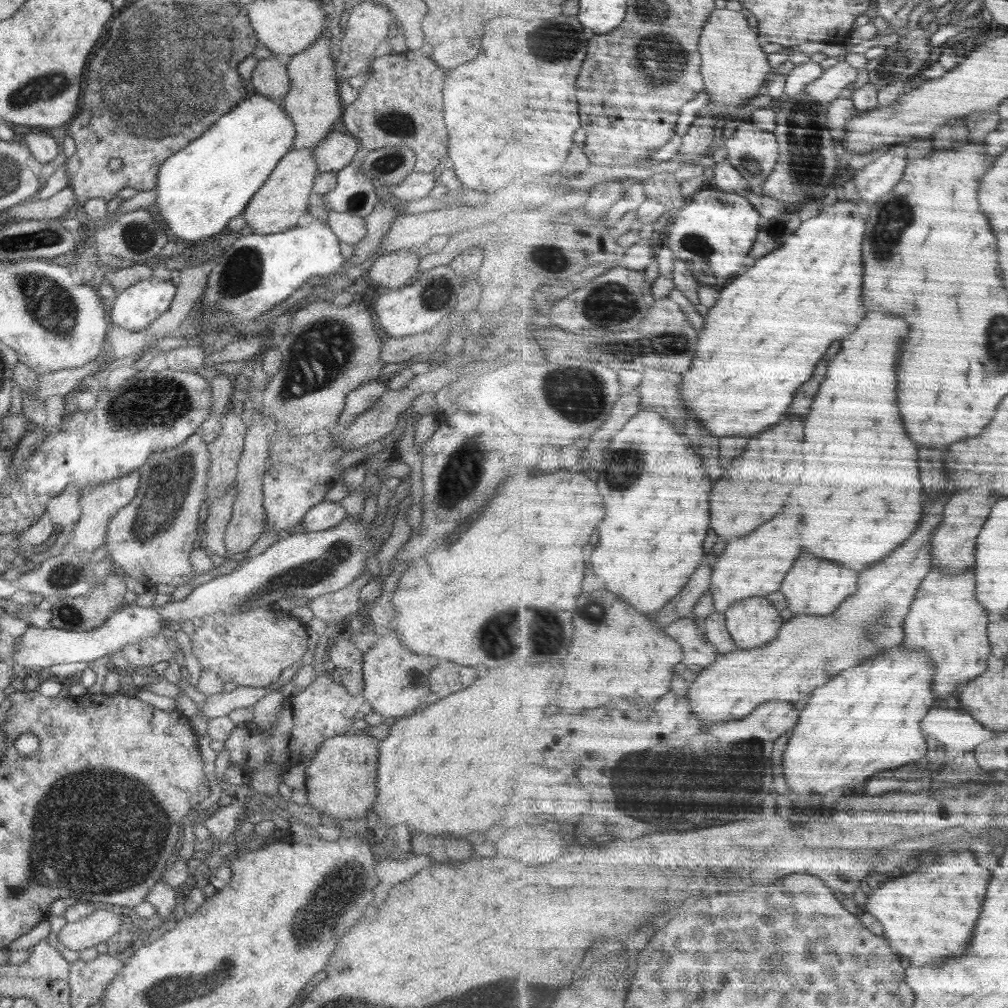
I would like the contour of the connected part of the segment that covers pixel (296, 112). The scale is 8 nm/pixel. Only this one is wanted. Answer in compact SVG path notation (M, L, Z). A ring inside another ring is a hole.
M327 29L316 42L310 44L304 52L286 60L291 88L281 101L294 124L294 143L292 150L307 149L316 146L333 130L336 120L342 116L344 103L339 95L338 74L335 72L331 54L332 33Z

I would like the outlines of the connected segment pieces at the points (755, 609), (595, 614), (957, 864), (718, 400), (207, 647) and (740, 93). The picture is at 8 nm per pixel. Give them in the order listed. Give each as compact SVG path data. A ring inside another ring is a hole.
M767 596L740 600L726 614L730 632L742 650L770 644L779 638L786 623Z
M596 590L580 598L576 644L566 660L566 678L562 692L558 692L560 706L568 714L608 706L616 698L650 706L672 691L672 678L686 652L676 638L668 636L666 628L657 627L656 622L648 618L608 590Z
M952 852L946 854L942 862L938 860L922 872L888 882L874 890L868 900L868 912L880 918L888 928L886 938L892 940L900 955L914 960L908 964L930 966L946 962L950 956L966 952L972 932L980 920L993 875L988 867L976 862L972 852ZM922 878L926 878L926 882Z
M842 202L830 206L828 210L821 211L821 213L803 222L802 228L798 230L798 234L794 234L780 250L764 256L748 274L744 276L738 275L736 282L721 287L720 301L710 309L708 313L708 320L706 320L706 327L700 332L700 339L698 344L698 354L694 357L694 364L690 368L690 372L684 374L684 382L682 382L682 398L686 396L686 406L688 410L712 432L712 436L724 438L724 436L752 436L752 434L760 434L766 428L778 424L784 414L790 410L796 392L808 382L812 380L812 374L820 362L820 358L826 356L828 348L832 346L832 342L846 338L848 334L856 332L856 328L864 322L866 316L866 308L864 308L864 300L862 300L862 286L864 286L864 260L862 260L862 246L864 246L864 234L866 234L866 224L864 221L860 222L858 204L852 202Z
M273 604L259 610L241 613L218 611L214 616L203 617L200 627L194 629L191 639L192 654L203 668L208 668L224 684L235 683L238 686L263 688L278 682L284 668L300 662L308 650L308 631L306 623L293 620L288 613L274 610Z
M716 9L705 26L701 37L703 73L706 91L711 96L710 105L718 112L719 122L730 124L735 120L744 104L760 96L762 86L768 84L766 78L775 72L761 42L758 29L751 28L748 17L740 11Z

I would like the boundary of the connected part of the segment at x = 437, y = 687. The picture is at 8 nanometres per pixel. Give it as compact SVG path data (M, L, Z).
M444 662L430 670L429 686L431 694L444 698L452 692L458 692L476 680L478 672L470 666L458 666L454 662Z

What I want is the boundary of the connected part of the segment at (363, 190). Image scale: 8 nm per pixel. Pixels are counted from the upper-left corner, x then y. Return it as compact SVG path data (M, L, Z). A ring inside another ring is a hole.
M357 162L348 164L337 171L337 183L334 189L322 195L326 210L348 212L366 219L377 206L379 197L374 185L360 172Z

